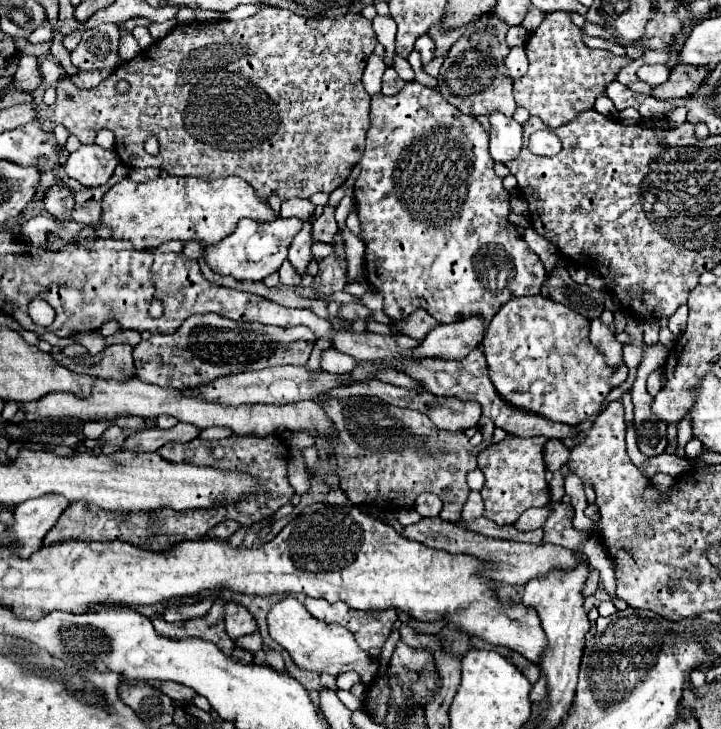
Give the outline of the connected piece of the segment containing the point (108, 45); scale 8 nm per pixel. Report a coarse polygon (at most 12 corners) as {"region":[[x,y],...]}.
{"region":[[117,25],[83,33],[71,51],[81,71],[117,67]]}

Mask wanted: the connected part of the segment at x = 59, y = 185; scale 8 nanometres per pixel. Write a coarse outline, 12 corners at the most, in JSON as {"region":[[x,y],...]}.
{"region":[[65,179],[45,193],[45,209],[59,221],[71,219],[73,191]]}

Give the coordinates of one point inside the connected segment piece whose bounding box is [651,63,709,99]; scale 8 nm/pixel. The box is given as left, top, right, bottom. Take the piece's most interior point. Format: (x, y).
(684, 80)

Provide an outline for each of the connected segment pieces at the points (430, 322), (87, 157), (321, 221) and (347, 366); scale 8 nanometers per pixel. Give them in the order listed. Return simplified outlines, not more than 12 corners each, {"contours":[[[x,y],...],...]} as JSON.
{"contours":[[[415,309],[389,327],[419,339],[437,321],[425,309]],[[81,145],[65,163],[65,175],[85,187],[105,185],[117,153]],[[325,205],[313,221],[313,239],[331,243],[335,231],[335,207]],[[335,347],[321,353],[321,369],[351,371],[357,361]]]}

